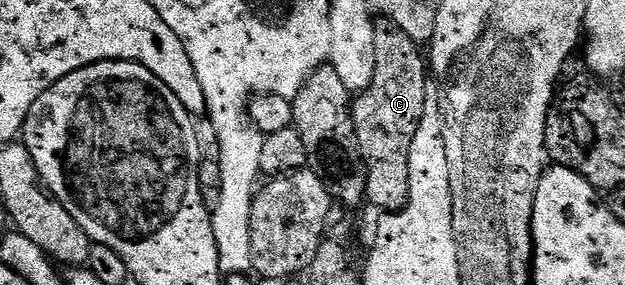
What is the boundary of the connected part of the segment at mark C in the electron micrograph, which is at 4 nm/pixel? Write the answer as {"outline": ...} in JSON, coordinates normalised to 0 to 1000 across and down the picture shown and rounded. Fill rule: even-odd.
{"outline":[[[608,70],[598,112],[598,175],[605,225],[598,232],[598,281],[586,312],[568,333],[563,361],[563,418],[576,509],[576,565],[589,611],[586,695],[608,733],[627,744],[653,702],[653,579],[656,505],[662,505],[662,463],[678,404],[688,326],[685,260],[688,232],[674,151],[664,147],[634,77]]]}

